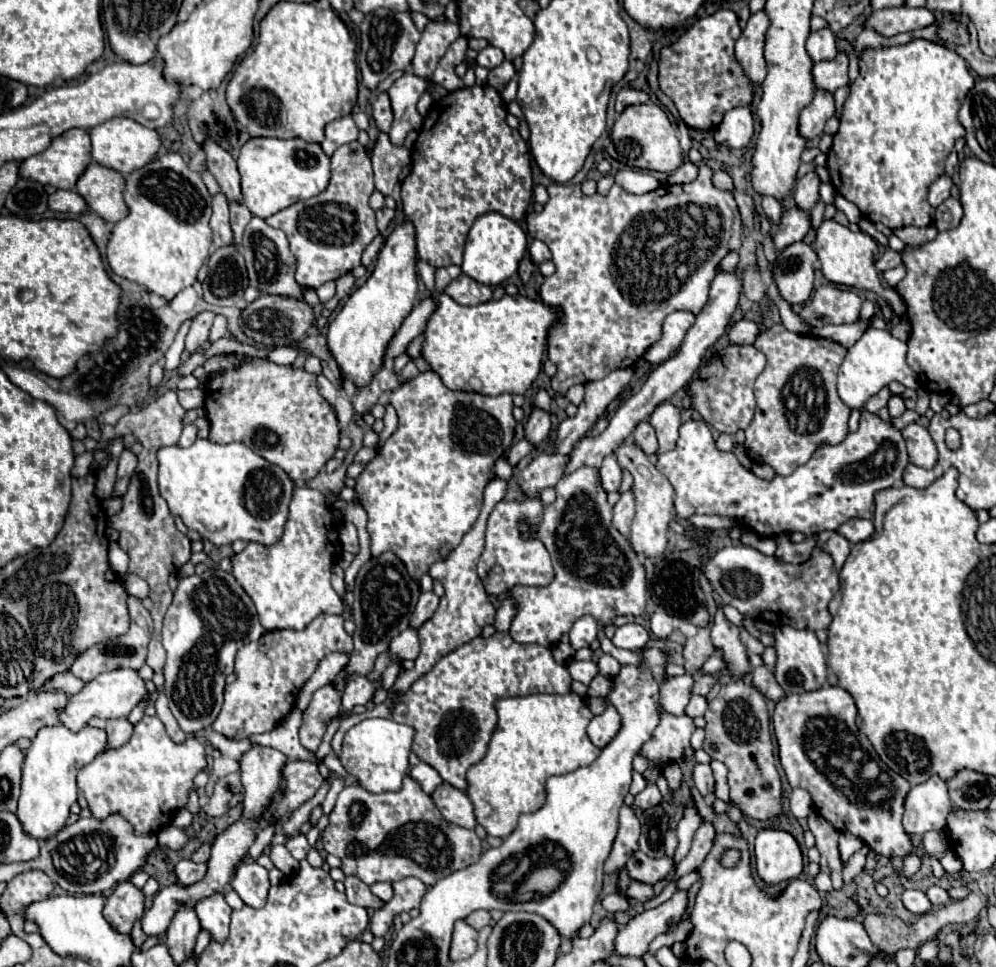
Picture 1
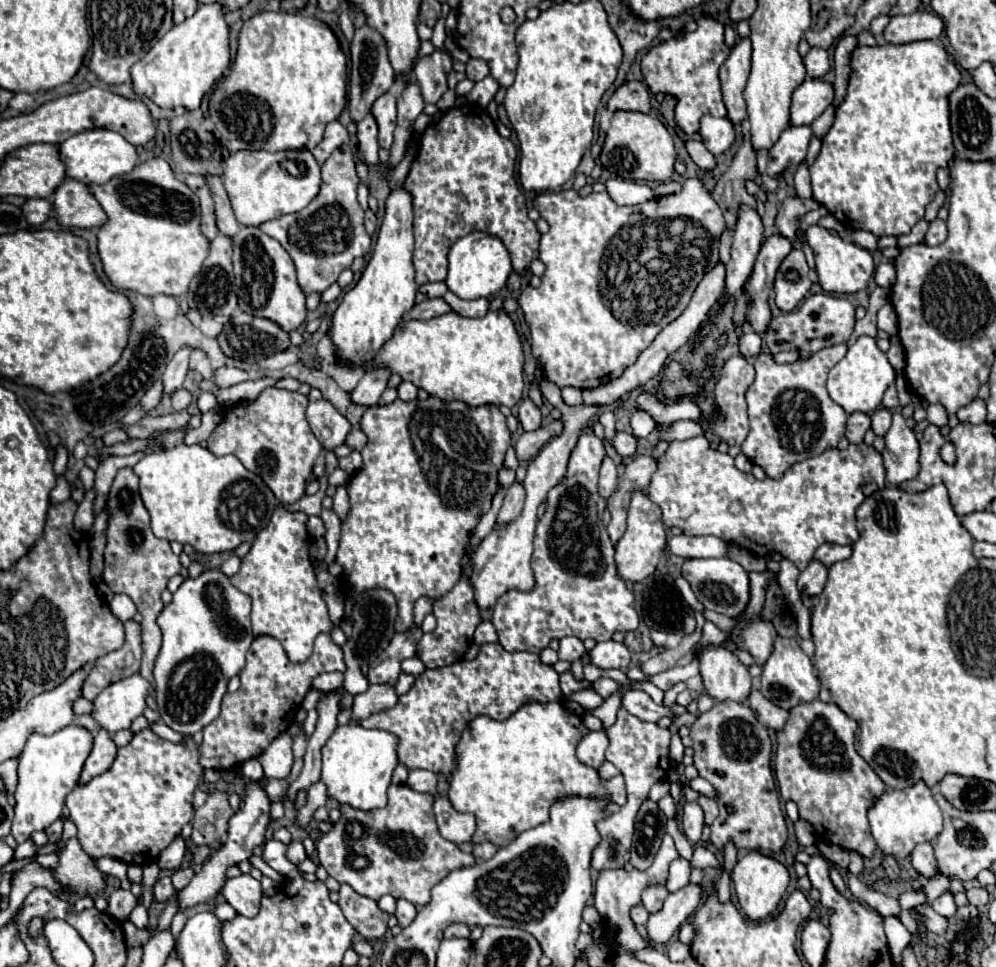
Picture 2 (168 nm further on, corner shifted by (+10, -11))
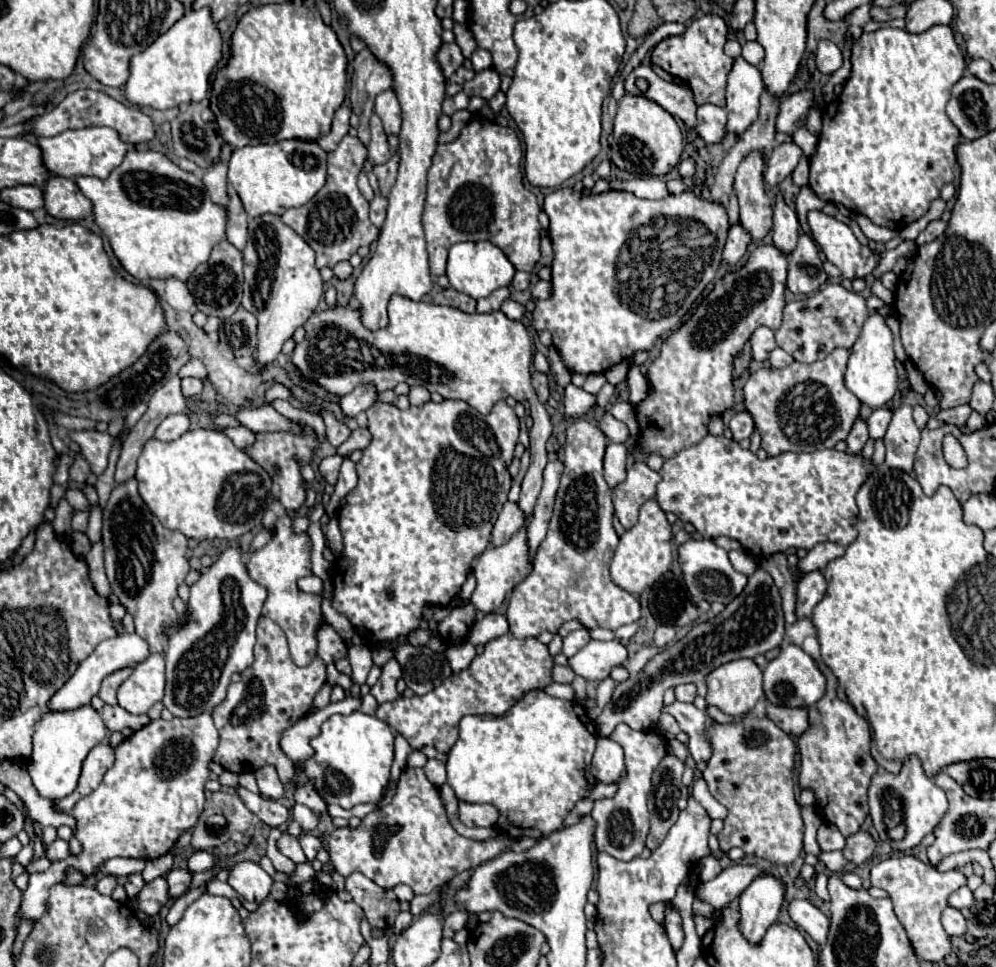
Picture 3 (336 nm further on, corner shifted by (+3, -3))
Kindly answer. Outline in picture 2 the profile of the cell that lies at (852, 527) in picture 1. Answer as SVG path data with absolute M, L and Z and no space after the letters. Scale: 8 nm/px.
M823 544L819 546L819 550L815 552L813 558L819 558L819 562L823 562L823 566L831 566L835 562L847 560L851 556L851 546L839 546L839 544Z

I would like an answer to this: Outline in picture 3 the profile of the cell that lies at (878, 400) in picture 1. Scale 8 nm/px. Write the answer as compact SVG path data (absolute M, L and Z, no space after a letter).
M858 418L858 420L854 422L848 438L846 438L846 444L848 444L848 450L846 450L846 452L850 452L850 454L860 454L862 448L864 448L864 444L866 444L866 440L868 440L866 420Z

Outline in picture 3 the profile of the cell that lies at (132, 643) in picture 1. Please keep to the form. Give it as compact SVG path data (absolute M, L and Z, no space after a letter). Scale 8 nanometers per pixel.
M122 668L122 670L116 670L112 674L108 674L104 680L102 680L102 688L98 692L98 696L106 702L106 704L116 704L116 690L118 686L132 674L134 668Z

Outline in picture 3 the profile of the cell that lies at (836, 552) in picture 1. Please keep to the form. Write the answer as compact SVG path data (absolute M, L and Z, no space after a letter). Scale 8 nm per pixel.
M820 570L804 574L804 578L798 584L798 600L796 600L796 616L804 618L810 616L814 606L822 600L826 594L826 580Z

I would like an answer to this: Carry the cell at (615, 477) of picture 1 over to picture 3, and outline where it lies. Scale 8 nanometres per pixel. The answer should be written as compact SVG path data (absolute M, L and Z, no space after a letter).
M608 444L604 454L604 478L610 488L626 480L626 450L628 444Z

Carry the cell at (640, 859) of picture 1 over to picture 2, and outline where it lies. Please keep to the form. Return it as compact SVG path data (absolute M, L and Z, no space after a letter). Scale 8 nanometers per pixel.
M649 886L643 892L643 906L647 908L649 914L655 914L655 910L661 910L663 908L663 898L667 898L667 888Z

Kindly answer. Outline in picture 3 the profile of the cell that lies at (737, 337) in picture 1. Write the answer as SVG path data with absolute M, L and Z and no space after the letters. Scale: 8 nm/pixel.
M756 328L752 338L750 338L750 344L752 344L752 356L754 360L758 362L764 362L768 358L768 354L776 348L776 342L774 342L774 332L770 328Z

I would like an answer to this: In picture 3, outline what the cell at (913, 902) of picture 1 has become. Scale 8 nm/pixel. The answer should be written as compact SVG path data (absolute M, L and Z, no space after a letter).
M956 908L942 910L942 926L950 936L962 936L966 932L966 918Z

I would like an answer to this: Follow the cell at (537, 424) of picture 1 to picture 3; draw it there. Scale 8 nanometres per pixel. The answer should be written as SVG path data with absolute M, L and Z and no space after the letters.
M534 372L532 374L532 386L534 386L536 394L538 394L538 400L542 404L546 404L548 402L548 396L550 396L550 392L548 392L548 376L544 376L540 372Z

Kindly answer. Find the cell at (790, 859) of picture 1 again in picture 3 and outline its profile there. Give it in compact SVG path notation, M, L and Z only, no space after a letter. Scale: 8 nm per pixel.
M760 872L750 886L740 894L740 930L746 940L750 942L760 942L762 934L772 926L778 918L780 906L784 902L784 884L780 878L776 878L770 872Z

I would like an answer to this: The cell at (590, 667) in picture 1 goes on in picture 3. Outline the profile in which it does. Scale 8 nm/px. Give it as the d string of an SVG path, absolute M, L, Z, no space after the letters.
M558 664L554 666L554 680L556 682L568 682L570 684L574 680L574 676L576 674L574 674L574 670L570 666L558 666Z

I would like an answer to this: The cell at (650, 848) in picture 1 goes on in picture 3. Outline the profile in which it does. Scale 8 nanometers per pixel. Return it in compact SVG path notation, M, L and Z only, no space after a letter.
M666 756L660 762L660 768L654 772L652 790L648 794L648 812L650 812L650 832L646 838L646 846L656 850L672 824L678 818L676 800L680 796L682 782L682 766L684 762L676 756Z

